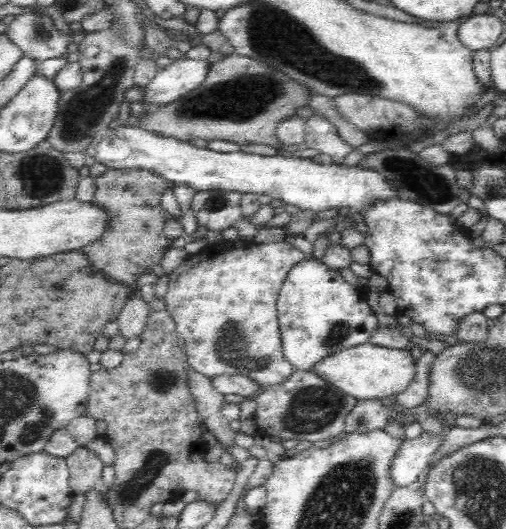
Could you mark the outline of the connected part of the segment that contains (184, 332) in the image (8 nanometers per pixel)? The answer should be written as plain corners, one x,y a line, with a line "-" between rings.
237,239
209,244
167,275
169,288
164,300
188,365
211,379
223,375
243,375
253,379
261,388
283,385
288,381
295,371
281,349
276,299
287,273
303,259
306,255
285,241
256,245

